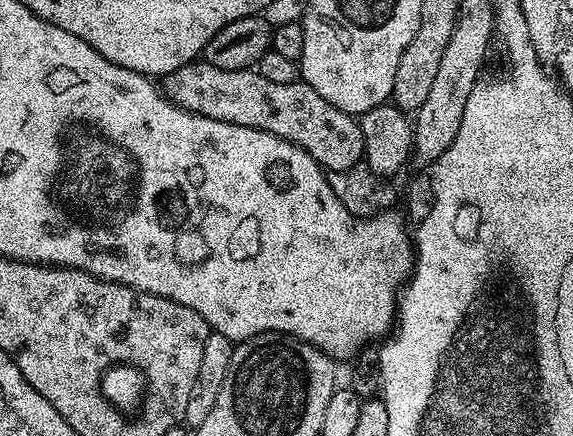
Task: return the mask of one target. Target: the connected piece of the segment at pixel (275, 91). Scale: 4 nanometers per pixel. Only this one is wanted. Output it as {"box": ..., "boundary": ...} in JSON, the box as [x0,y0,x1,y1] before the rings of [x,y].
{"box":[162,59,364,173],"boundary":[[[197,59],[178,67],[178,71],[167,73],[162,79],[162,88],[169,101],[191,113],[266,131],[302,147],[328,173],[346,171],[364,161],[359,120],[334,107],[334,103],[326,103],[303,79],[294,83],[270,83],[270,79],[262,79],[259,71],[222,71],[222,67]]]}

